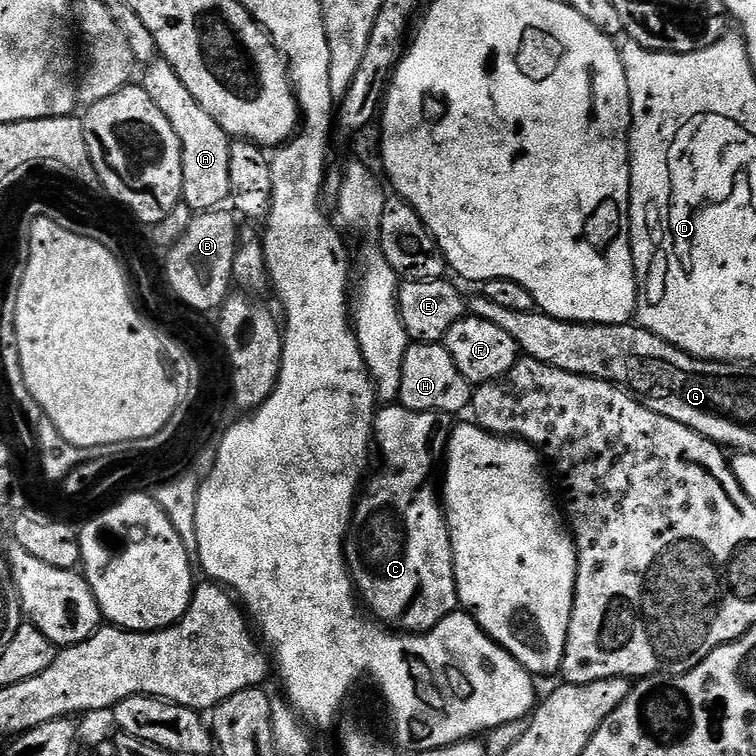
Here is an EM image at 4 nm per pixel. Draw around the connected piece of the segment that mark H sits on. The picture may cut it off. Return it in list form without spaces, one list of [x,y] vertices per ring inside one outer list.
[[[409,343],[406,358],[402,362],[402,382],[398,397],[401,408],[409,408],[415,412],[457,414],[456,412],[463,408],[465,411],[471,405],[473,391],[473,385],[466,378],[462,378],[462,374],[458,374],[458,366],[454,366],[454,358],[450,358],[443,343]]]

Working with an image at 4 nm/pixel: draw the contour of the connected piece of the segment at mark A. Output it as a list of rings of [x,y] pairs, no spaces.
[[[157,58],[143,69],[144,80],[142,87],[146,94],[150,94],[154,106],[166,114],[166,122],[174,126],[174,134],[178,134],[178,142],[182,146],[182,174],[184,175],[184,199],[183,203],[192,209],[193,213],[211,212],[219,209],[220,204],[229,199],[230,176],[229,176],[229,143],[230,137],[202,106],[182,86],[182,78],[173,70],[168,61]]]

